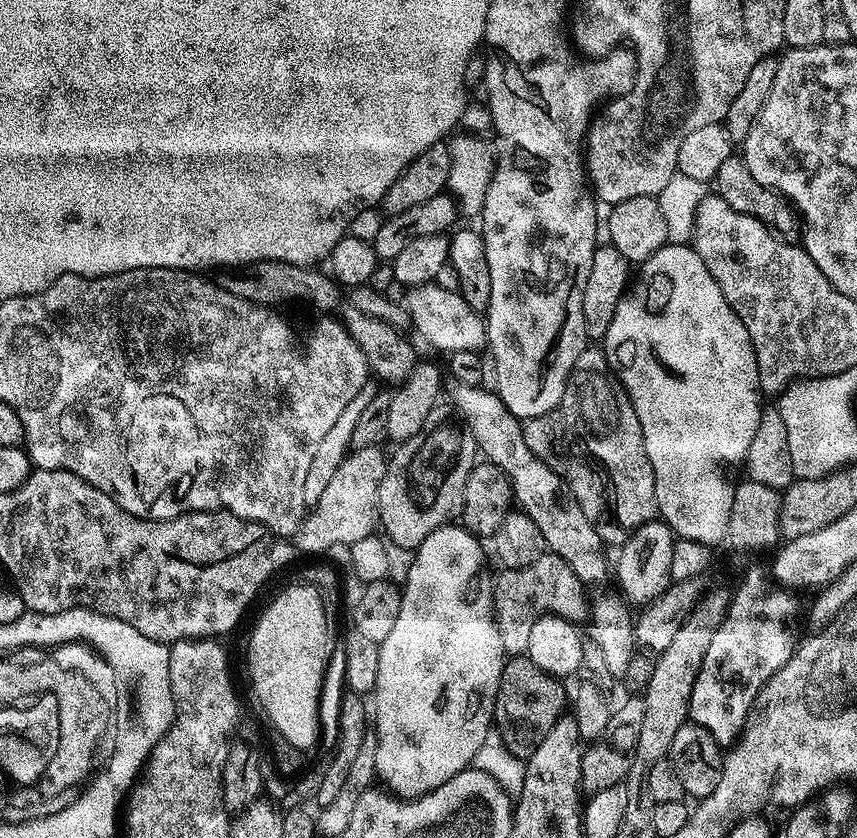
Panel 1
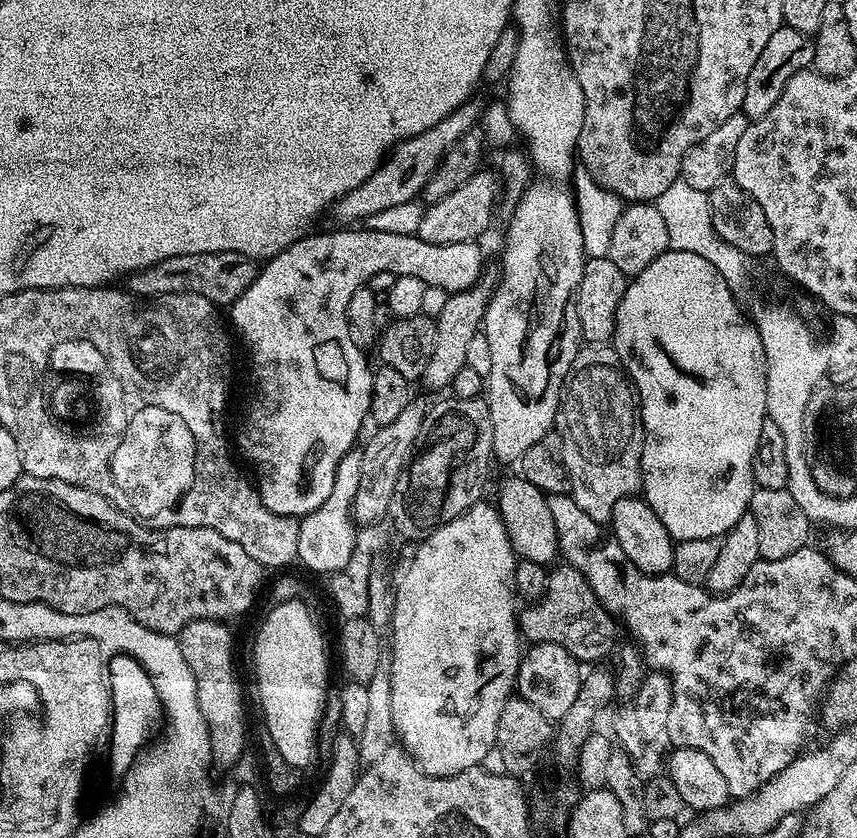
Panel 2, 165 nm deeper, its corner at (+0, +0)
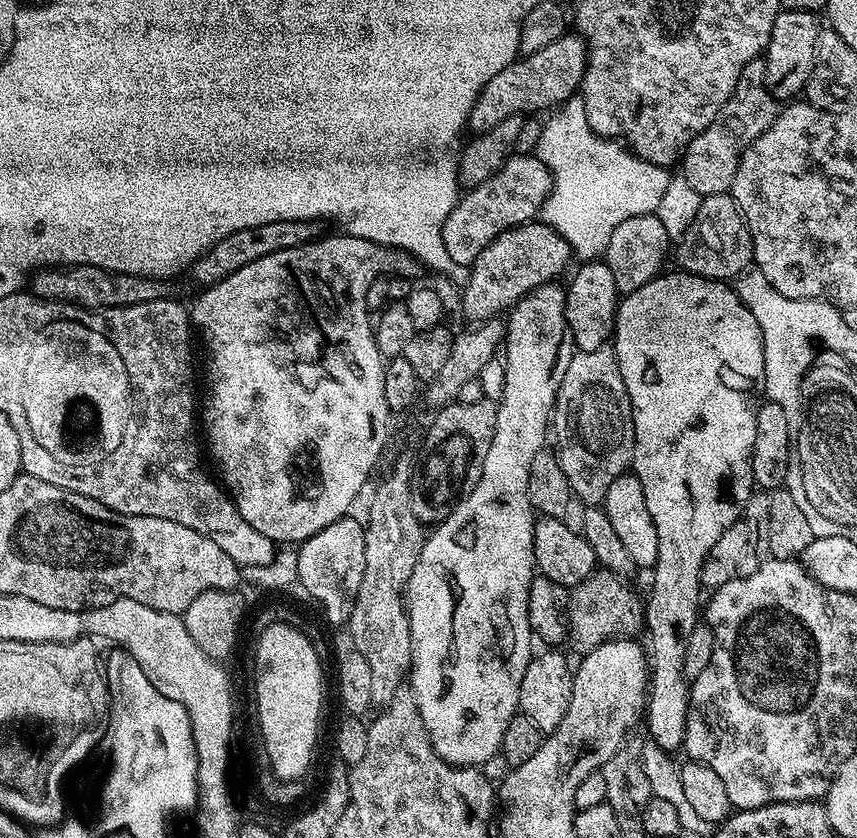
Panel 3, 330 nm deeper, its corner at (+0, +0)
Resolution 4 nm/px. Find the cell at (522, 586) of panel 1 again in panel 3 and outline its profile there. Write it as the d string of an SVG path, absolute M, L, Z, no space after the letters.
M597 570L571 589L568 597L568 636L570 644L580 654L594 650L607 640L636 638L645 627L645 605L630 589L624 588L625 581L612 571Z

